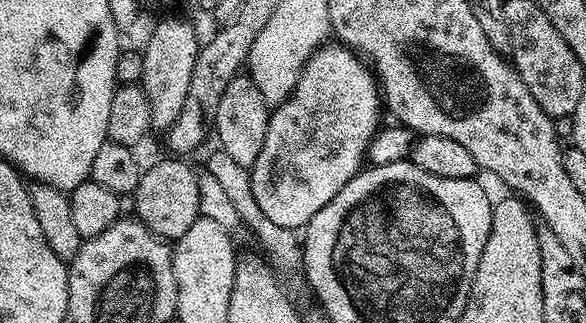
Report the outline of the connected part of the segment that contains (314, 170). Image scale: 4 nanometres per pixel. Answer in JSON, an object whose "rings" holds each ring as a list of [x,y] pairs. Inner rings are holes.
{"rings":[[[337,41],[327,42],[319,47],[304,65],[304,69],[294,86],[294,92],[278,107],[271,110],[268,137],[264,137],[264,149],[260,149],[260,157],[256,157],[253,167],[249,168],[249,173],[251,189],[254,197],[256,197],[256,203],[260,205],[261,212],[274,224],[291,229],[305,228],[310,219],[316,217],[316,213],[320,213],[320,209],[324,209],[324,205],[328,205],[328,201],[332,201],[332,197],[336,197],[336,193],[340,193],[340,189],[344,189],[344,185],[348,185],[348,181],[352,181],[352,177],[363,170],[365,151],[369,147],[369,143],[374,140],[375,135],[378,134],[380,124],[383,122],[383,120],[381,121],[382,115],[384,116],[384,100],[380,94],[377,80],[374,78],[373,72],[364,66],[366,65],[354,55],[350,48],[343,47]]]}

